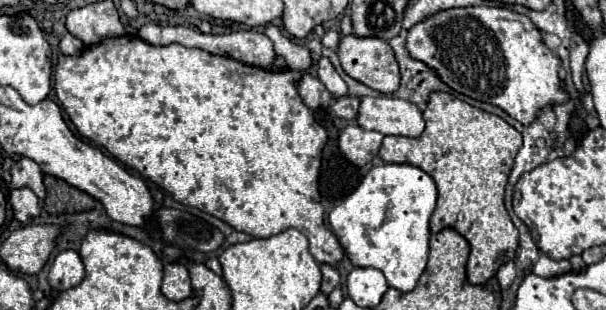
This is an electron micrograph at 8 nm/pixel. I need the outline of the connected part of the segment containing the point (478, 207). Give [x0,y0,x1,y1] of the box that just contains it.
[378,92,522,284]

